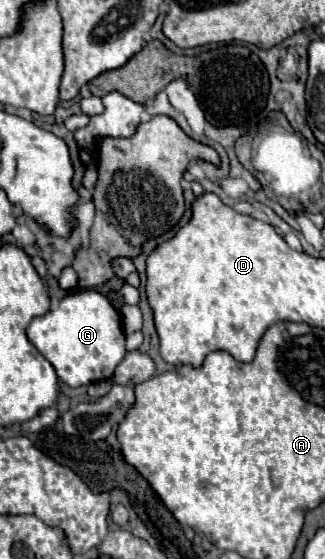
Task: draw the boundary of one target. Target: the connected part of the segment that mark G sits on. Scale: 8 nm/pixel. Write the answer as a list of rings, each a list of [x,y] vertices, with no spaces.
[[[79,290],[62,299],[54,300],[45,316],[39,316],[29,324],[27,338],[55,366],[59,380],[69,386],[111,378],[127,352],[119,312],[95,290]]]

